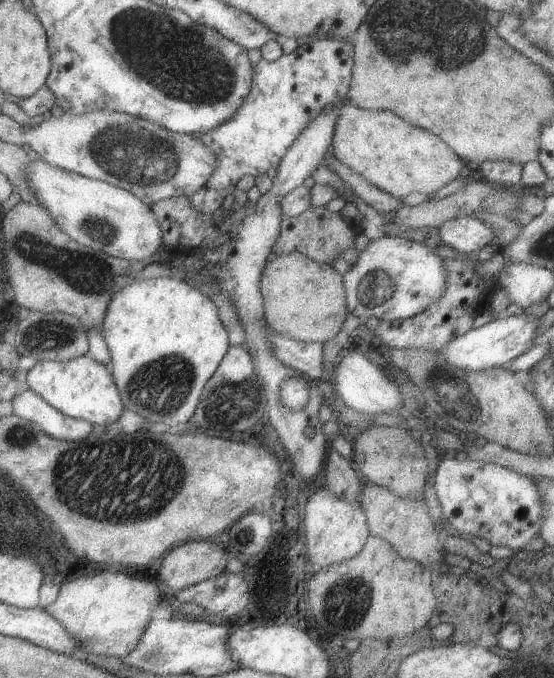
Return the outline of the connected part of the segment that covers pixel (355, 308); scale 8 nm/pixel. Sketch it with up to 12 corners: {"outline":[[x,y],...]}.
{"outline":[[385,235],[344,275],[348,307],[406,321],[445,294],[434,248]]}

